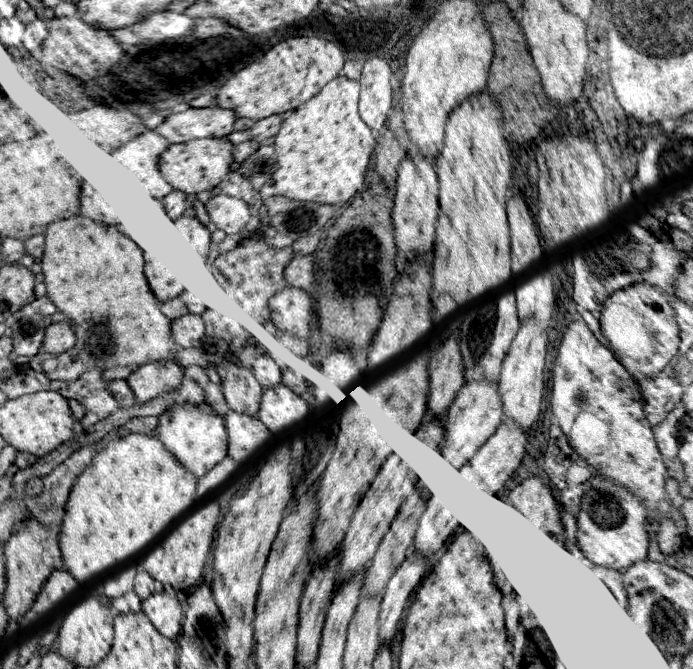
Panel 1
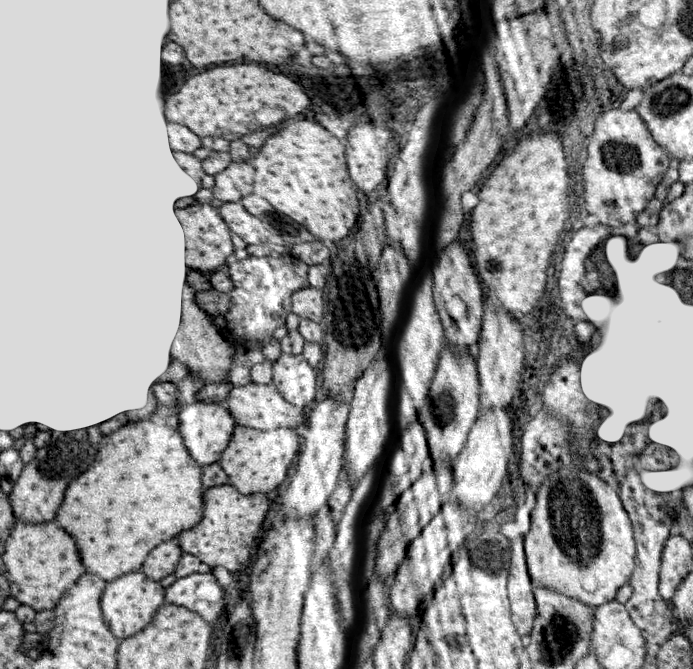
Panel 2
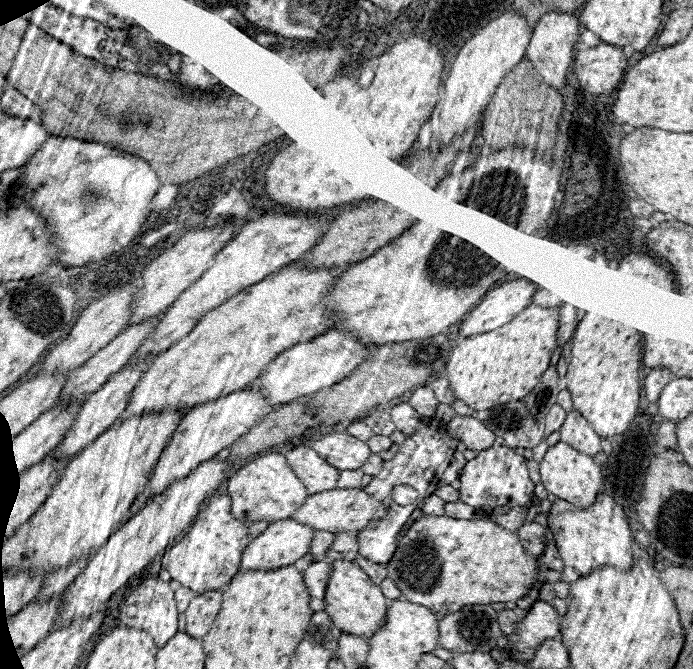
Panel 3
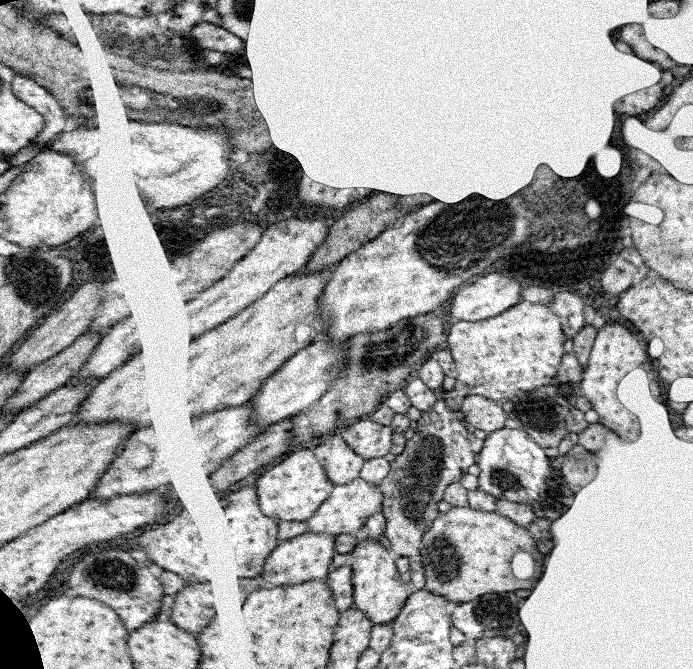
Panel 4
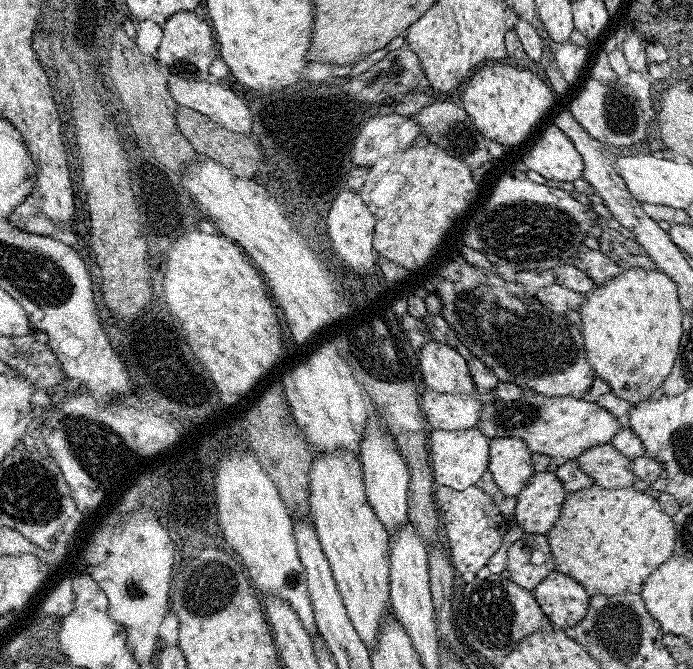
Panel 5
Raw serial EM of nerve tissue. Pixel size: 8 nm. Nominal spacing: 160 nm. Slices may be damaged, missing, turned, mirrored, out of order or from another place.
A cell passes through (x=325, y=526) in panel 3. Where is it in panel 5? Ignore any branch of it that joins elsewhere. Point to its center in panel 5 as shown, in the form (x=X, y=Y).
(x=511, y=465)

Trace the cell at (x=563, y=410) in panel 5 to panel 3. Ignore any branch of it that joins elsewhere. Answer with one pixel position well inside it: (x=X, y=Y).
(x=354, y=604)

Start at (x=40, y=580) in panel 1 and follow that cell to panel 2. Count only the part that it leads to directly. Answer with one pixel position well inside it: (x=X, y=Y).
(x=36, y=494)

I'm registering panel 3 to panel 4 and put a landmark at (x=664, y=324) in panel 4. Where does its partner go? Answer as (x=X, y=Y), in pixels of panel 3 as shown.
(x=687, y=262)

